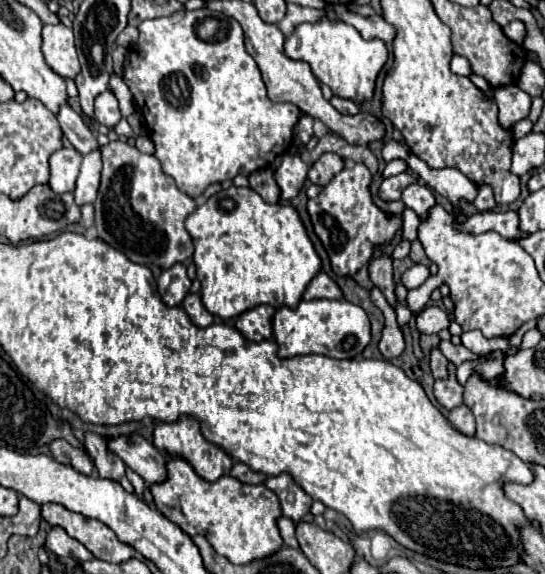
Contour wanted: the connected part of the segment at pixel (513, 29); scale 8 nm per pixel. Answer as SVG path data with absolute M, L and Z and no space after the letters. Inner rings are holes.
M513 20L503 28L505 36L513 42L523 42L523 34L525 34L525 24L521 20Z

